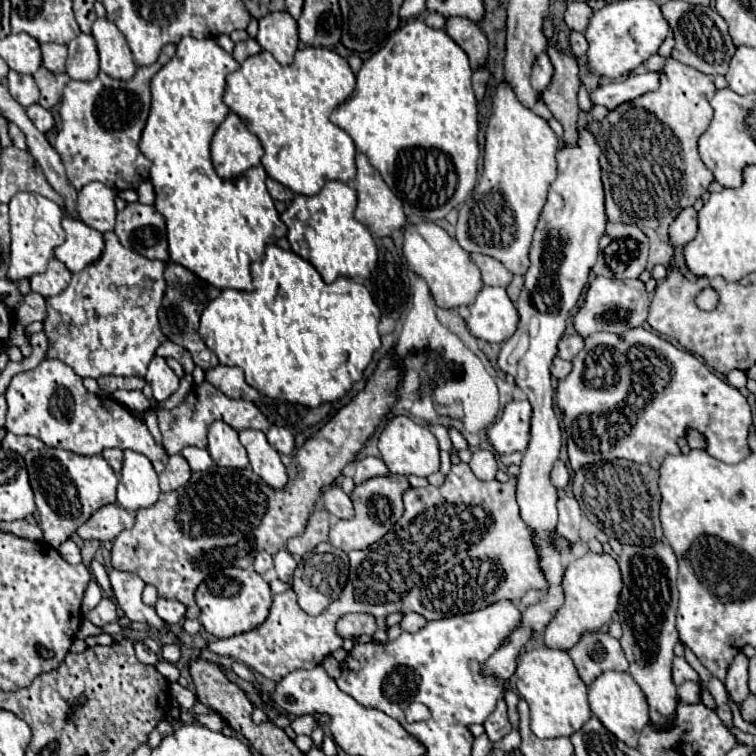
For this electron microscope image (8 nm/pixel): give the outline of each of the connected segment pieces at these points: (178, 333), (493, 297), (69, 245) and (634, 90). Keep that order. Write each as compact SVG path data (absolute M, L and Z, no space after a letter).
M166 262L164 278L166 278L166 292L164 292L164 298L162 298L160 312L158 312L158 320L160 320L160 328L162 328L164 336L168 340L184 346L192 354L194 364L200 366L202 370L214 368L218 364L218 358L202 342L202 338L198 334L198 322L200 322L200 312L206 308L208 302L212 302L220 294L220 290L214 288L212 284L204 282L202 278L198 278L196 274L192 274L190 270L186 270L184 266L180 266L176 262Z
M482 286L476 300L468 306L468 312L466 328L478 340L502 344L516 332L516 308L504 288Z
M68 216L62 218L62 228L66 232L66 240L54 250L54 254L70 272L80 272L84 266L100 258L104 250L104 238L98 230Z
M646 72L642 76L628 76L618 82L600 84L596 90L590 92L590 102L596 106L606 106L608 110L614 110L616 106L634 100L646 92L652 92L658 88L658 76L660 72Z

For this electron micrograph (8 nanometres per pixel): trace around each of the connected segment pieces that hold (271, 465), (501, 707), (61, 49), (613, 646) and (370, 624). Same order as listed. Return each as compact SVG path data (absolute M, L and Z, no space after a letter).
M242 430L240 442L248 452L254 474L258 474L272 488L284 488L288 482L286 468L280 460L280 454L268 444L266 434L256 430Z
M500 700L500 704L496 706L496 710L486 718L484 722L486 734L490 736L490 740L500 740L502 736L506 736L512 728L508 722L508 714L506 714L506 702Z
M42 44L42 64L50 72L64 72L66 66L66 46L64 44Z
M586 632L580 642L568 650L568 654L586 686L590 686L594 678L606 670L628 670L628 660L620 642L608 632Z
M348 614L338 620L336 630L342 638L350 638L356 634L372 636L376 632L376 618L370 614Z

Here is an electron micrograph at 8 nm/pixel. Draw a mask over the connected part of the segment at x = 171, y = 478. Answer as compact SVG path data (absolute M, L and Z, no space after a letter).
M180 454L170 456L166 462L166 470L160 474L162 492L174 492L176 488L184 486L188 480L190 480L190 468L184 456Z

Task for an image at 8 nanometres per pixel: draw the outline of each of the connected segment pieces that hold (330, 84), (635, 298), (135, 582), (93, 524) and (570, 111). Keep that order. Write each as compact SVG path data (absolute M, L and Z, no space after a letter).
M312 46L300 48L296 52L296 60L286 68L280 66L270 52L260 52L256 56L250 56L240 66L240 70L232 72L226 78L224 104L230 108L230 112L234 112L242 118L242 122L246 124L246 128L252 134L258 136L258 140L264 148L262 166L266 170L266 174L272 180L288 186L294 194L314 196L330 180L352 182L356 176L354 142L346 132L342 132L338 126L334 126L328 120L330 112L352 94L354 86L356 86L356 76L350 70L348 62L332 50L312 48Z
M596 276L586 292L586 302L574 318L574 328L580 336L590 336L592 332L624 332L628 328L636 328L648 318L648 292L640 278L636 280L616 280Z
M110 570L108 572L112 590L116 594L118 606L124 610L124 614L132 620L132 622L142 622L148 624L150 630L158 630L162 634L168 632L168 624L156 614L156 610L152 606L146 606L142 602L142 588L146 586L146 582L134 574L134 572L120 572L120 570Z
M118 504L102 506L98 512L94 512L82 526L78 526L76 534L82 540L114 540L122 530L132 528L134 516L132 512L120 508Z
M548 46L546 54L552 60L554 66L554 78L552 84L542 92L542 100L546 102L552 116L564 126L564 144L576 144L578 142L578 64L572 56L566 56L558 52L556 48Z

